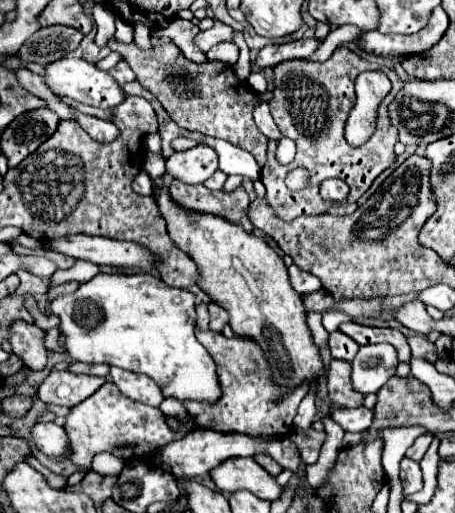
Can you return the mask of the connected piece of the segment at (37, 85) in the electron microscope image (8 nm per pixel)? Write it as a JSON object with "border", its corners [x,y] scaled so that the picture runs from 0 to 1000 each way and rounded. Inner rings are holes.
{"border":[[[42,133],[42,136],[37,136],[37,152],[42,152],[42,160],[46,160],[46,168],[51,168],[55,175],[64,175],[64,179],[77,183],[81,191],[99,195],[99,199],[108,203],[108,211],[112,211],[116,218],[125,218],[138,234],[165,234],[165,222],[156,218],[156,211],[147,211],[147,207],[99,168],[99,160],[95,160],[90,148],[81,148],[81,144],[73,144],[73,140],[55,136],[55,133]]]}

